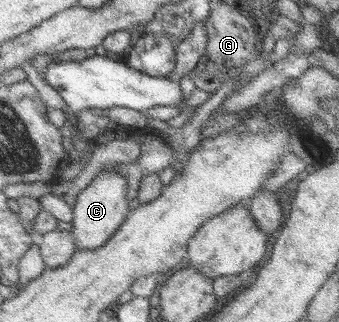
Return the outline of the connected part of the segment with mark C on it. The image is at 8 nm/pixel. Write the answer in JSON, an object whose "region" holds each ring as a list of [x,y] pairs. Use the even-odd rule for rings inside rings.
{"region":[[[111,167],[99,171],[95,177],[77,194],[72,205],[72,218],[70,219],[70,234],[73,236],[75,249],[91,251],[101,247],[115,230],[123,223],[129,213],[131,204],[126,199],[127,185],[123,178],[111,170]]]}

